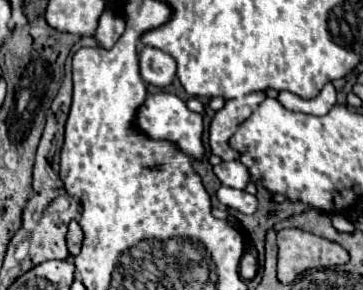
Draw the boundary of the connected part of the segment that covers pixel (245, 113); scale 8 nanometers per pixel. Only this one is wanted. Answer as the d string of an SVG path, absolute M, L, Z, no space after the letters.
M251 93L239 99L225 101L225 107L213 115L209 125L209 147L213 155L221 157L223 161L237 159L237 153L227 145L227 141L263 99L265 93Z

